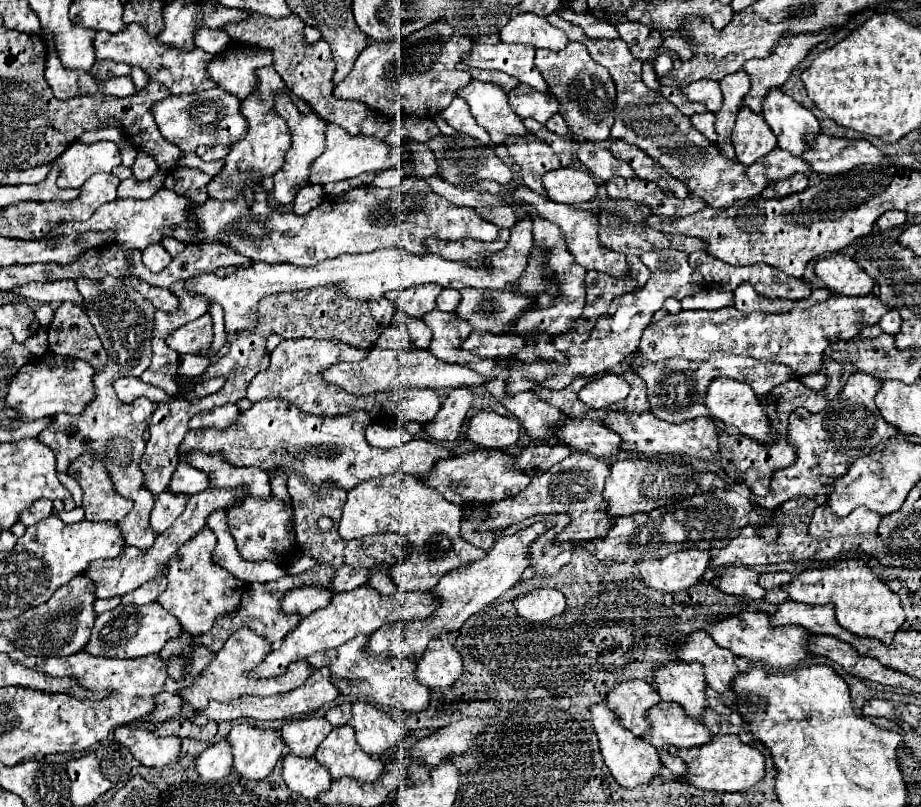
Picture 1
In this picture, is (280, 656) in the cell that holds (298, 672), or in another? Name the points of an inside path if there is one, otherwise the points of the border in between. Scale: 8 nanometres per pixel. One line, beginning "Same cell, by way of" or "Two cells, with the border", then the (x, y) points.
Two cells, with the border (264, 679), (278, 677), (282, 674), (285, 674), (286, 670), (289, 668), (289, 665), (292, 665), (294, 662), (306, 662)

